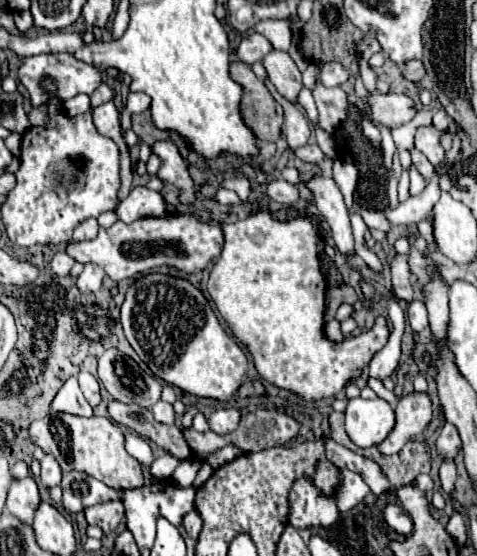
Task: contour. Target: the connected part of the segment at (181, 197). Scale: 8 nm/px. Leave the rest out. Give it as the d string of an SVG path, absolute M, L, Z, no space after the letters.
M156 142L152 146L152 152L158 154L158 158L162 160L162 166L158 170L158 178L166 180L170 184L174 184L178 188L178 204L182 206L192 206L196 200L196 186L194 180L188 174L188 166L182 160L178 148L172 142Z

